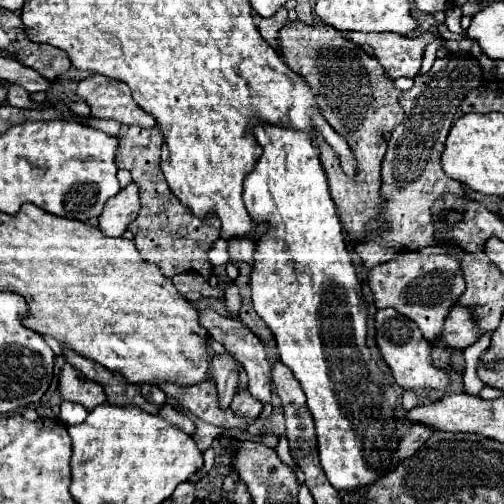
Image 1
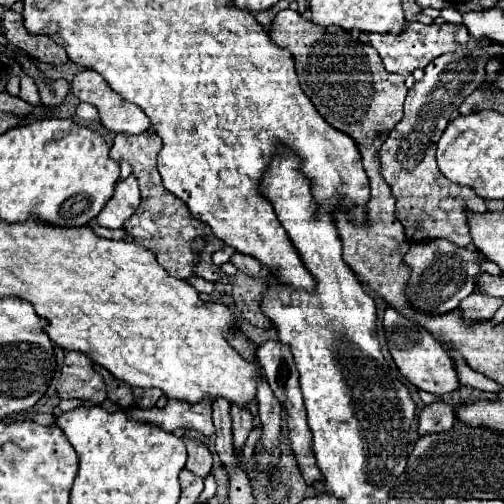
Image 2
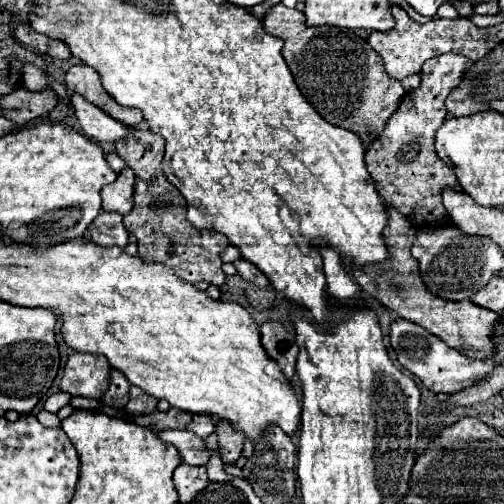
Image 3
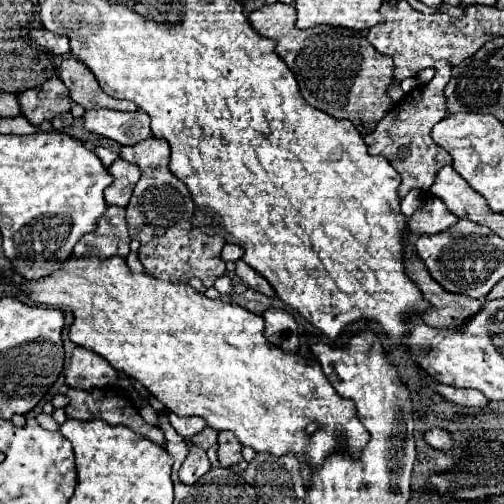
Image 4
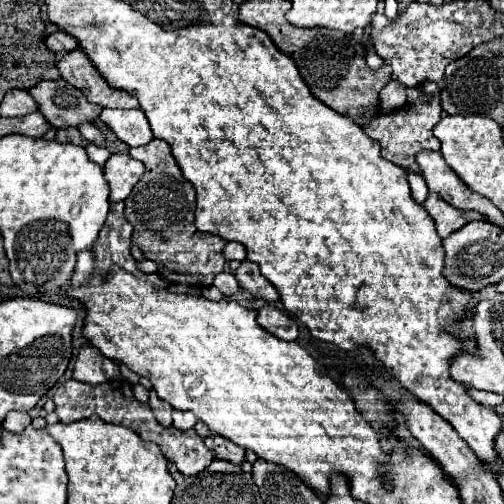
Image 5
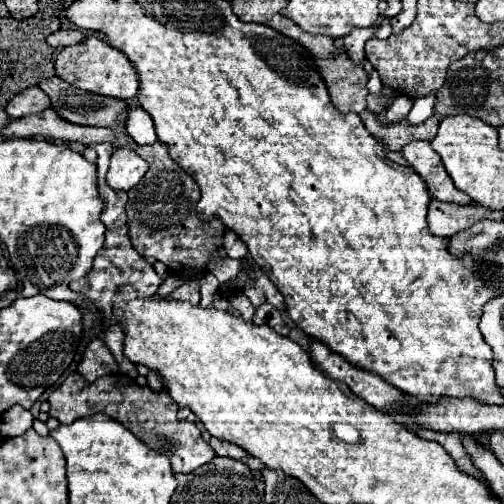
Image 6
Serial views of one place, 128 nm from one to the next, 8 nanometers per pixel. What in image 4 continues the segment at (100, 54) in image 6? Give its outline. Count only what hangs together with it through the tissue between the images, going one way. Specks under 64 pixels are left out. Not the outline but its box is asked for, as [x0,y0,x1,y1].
[58,56,138,112]

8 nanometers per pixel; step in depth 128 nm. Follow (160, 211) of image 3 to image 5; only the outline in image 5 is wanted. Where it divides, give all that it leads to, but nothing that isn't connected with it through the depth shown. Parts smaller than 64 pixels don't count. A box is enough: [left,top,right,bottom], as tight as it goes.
[124,140,226,288]

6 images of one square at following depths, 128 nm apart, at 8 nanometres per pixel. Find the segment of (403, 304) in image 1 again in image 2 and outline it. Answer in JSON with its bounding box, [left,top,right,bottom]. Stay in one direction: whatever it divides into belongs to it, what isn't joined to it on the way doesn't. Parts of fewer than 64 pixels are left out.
[404,240,502,392]

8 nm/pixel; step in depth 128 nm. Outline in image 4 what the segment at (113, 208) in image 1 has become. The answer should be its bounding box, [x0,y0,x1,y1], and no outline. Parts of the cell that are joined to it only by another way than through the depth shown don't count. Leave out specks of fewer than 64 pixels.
[104,158,140,206]

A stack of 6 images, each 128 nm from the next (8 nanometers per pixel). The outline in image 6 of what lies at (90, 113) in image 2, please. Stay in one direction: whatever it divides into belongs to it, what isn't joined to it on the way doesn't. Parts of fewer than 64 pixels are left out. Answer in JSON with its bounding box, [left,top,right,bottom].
[126,108,158,144]

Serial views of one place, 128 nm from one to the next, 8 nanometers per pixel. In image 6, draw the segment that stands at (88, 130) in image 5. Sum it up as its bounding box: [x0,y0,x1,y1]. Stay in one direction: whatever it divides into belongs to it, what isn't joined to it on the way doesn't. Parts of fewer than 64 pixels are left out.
[70,144,162,318]

